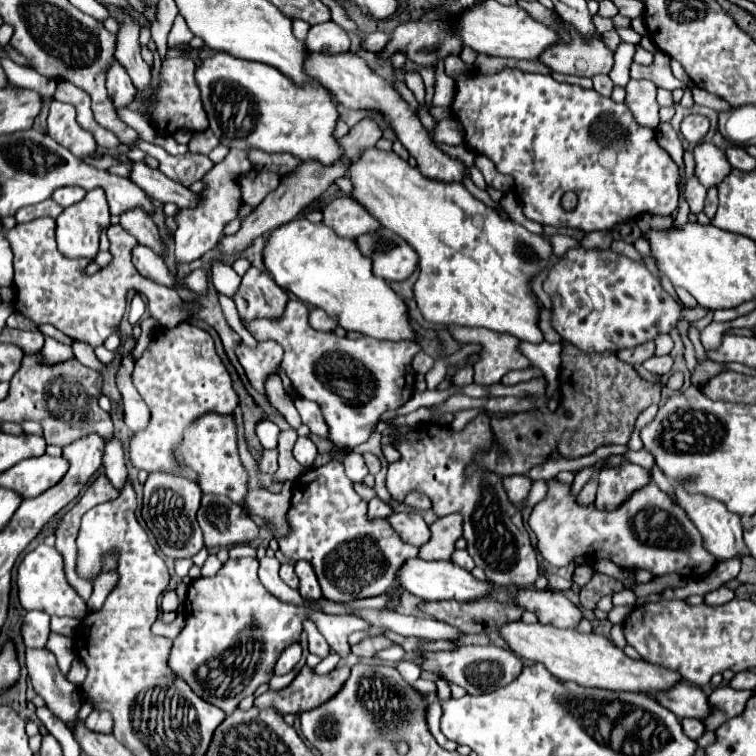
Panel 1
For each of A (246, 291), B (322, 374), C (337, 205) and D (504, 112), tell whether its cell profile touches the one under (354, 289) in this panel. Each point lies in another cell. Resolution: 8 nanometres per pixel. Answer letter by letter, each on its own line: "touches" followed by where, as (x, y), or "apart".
A: touches (279, 285)
B: touches (391, 341)
C: touches (336, 232)
D: apart

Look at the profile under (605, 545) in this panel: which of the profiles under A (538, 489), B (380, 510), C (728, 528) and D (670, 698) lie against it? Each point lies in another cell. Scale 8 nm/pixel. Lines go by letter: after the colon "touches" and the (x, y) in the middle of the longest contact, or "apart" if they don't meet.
A: touches (540, 500)
B: apart
C: touches (698, 530)
D: apart

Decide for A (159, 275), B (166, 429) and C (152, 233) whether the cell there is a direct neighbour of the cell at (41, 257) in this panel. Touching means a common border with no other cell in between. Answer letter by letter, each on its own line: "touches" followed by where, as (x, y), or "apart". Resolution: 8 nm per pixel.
A: touches (145, 275)
B: touches (173, 327)
C: touches (128, 232)

